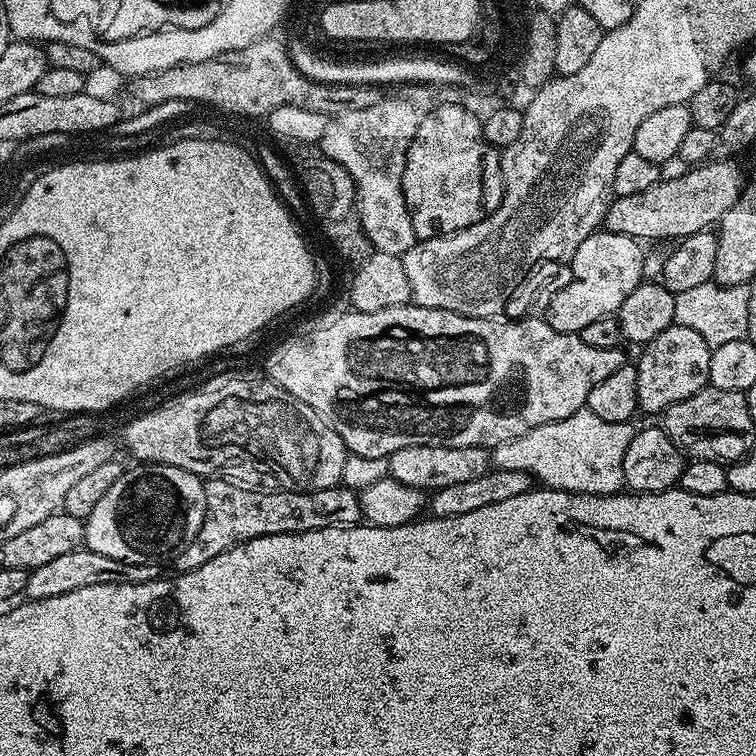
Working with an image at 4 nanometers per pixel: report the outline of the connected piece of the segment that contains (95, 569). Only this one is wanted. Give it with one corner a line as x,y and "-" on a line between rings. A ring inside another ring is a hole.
75,548
70,554
61,554
43,566
38,566
28,573
28,582
24,596
28,600
42,598
58,598
62,594
70,594
70,590
82,590
82,586
106,586
107,584
145,584
151,580
159,580
162,576
161,565
127,564
118,562
118,558
106,558
106,554
94,554
89,548

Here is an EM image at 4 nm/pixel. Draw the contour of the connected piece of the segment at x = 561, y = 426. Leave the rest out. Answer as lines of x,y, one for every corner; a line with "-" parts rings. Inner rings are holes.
585,406
570,414
570,418
534,426
534,430
526,430
518,438
502,442
491,449
490,460
496,468
525,472
545,488
614,496
625,487
622,458
626,458
626,446
630,446
633,431
631,423
606,422

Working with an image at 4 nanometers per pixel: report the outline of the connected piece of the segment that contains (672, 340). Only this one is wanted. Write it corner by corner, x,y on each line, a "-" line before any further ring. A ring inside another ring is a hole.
673,323
658,338
639,349
640,357
634,360
638,374
637,409
643,412
662,414
670,406
698,394
709,387
710,358
713,348
694,330

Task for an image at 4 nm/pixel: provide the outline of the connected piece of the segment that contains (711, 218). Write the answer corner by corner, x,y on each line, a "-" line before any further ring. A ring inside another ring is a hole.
709,159
689,167
681,176
662,178
638,194
617,196
606,210
603,227
614,234
632,236
635,240
672,240
679,242
690,234
709,231
719,225
720,219
730,210
742,194
746,179
745,169
740,169
739,159

